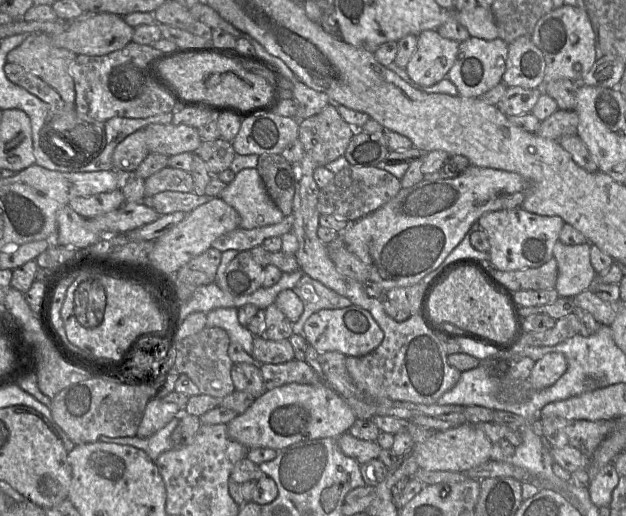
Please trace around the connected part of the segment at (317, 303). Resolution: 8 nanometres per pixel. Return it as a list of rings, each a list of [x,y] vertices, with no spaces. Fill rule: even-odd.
[[[304,274],[292,289],[301,299],[304,309],[297,320],[292,323],[293,334],[302,335],[306,320],[322,309],[338,309],[352,305],[352,302],[327,288],[321,282]]]

